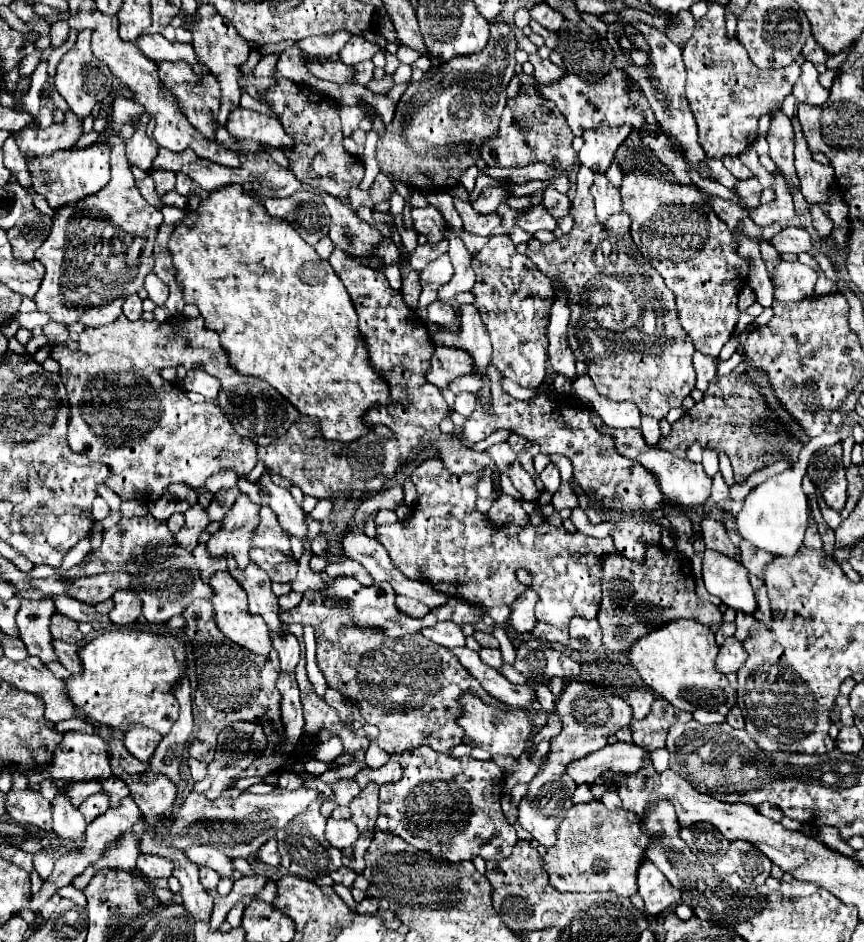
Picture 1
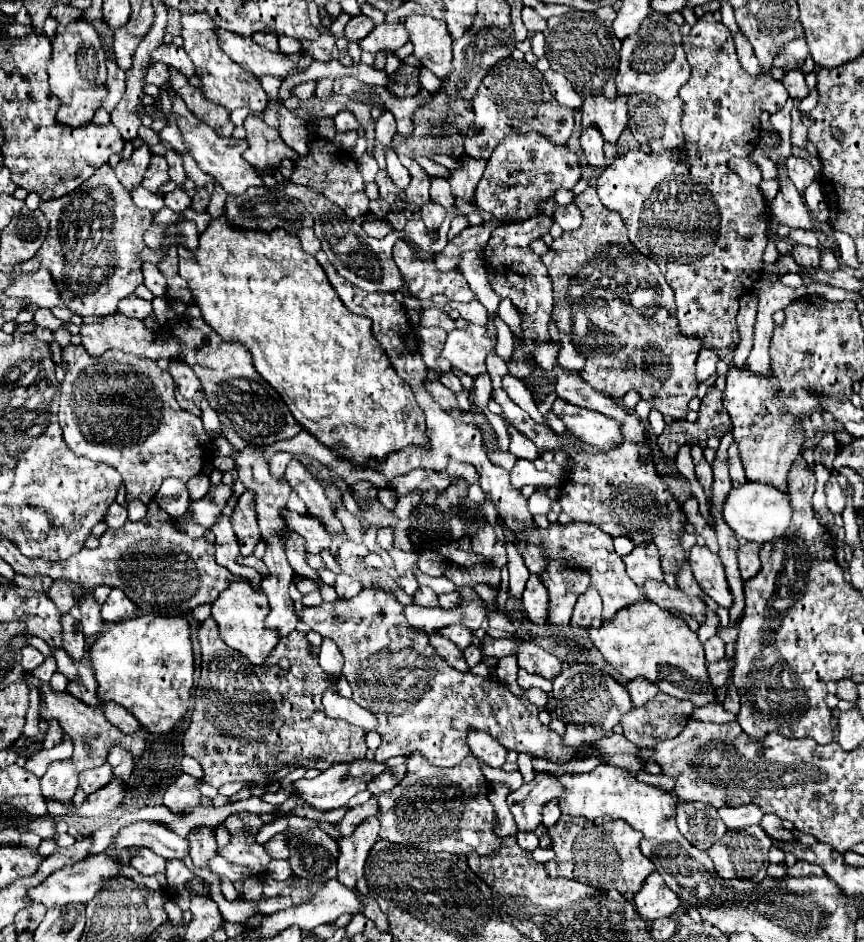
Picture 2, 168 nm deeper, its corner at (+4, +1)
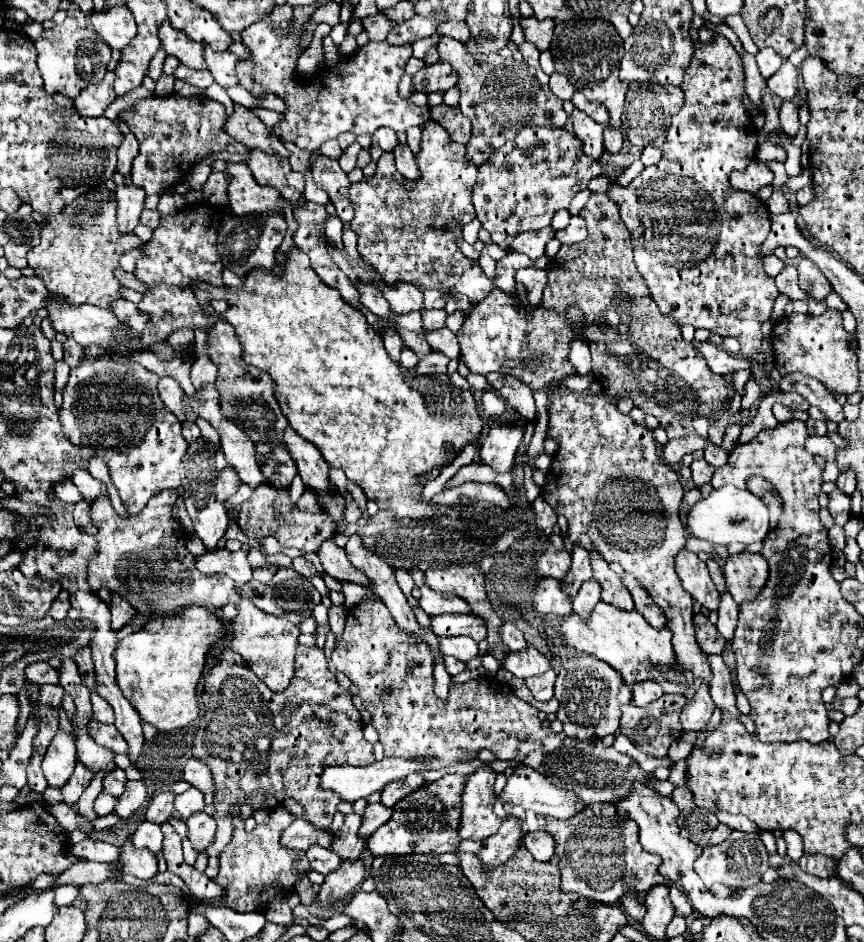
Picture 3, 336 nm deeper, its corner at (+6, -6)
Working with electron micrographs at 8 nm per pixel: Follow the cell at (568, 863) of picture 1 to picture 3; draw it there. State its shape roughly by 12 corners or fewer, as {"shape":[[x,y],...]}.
{"shape":[[610,803],[548,821],[562,891],[612,905],[672,885]]}

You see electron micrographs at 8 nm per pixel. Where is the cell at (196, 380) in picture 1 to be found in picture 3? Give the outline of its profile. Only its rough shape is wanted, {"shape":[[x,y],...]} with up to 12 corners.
{"shape":[[174,377],[158,383],[164,405],[186,423],[184,389]]}

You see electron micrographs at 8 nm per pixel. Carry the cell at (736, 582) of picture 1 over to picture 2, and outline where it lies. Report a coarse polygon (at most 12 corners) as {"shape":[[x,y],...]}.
{"shape":[[690,548],[690,568],[706,596],[722,608],[732,592],[718,554]]}

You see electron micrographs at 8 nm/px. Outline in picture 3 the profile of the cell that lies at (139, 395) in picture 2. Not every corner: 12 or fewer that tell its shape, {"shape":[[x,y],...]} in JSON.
{"shape":[[86,355],[64,435],[130,513],[182,485],[188,443],[158,375]]}

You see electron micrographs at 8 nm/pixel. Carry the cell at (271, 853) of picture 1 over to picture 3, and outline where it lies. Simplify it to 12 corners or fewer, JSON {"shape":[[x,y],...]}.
{"shape":[[304,819],[284,829],[284,847],[306,851],[314,843],[330,847],[330,833]]}

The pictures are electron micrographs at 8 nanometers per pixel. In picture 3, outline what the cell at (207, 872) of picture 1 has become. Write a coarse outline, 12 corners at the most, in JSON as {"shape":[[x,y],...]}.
{"shape":[[204,811],[188,821],[188,839],[206,853],[216,835],[216,821]]}

